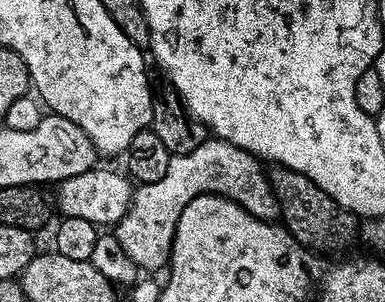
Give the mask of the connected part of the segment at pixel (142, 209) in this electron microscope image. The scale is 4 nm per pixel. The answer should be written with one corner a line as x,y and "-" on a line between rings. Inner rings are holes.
188,154
175,155
170,160
168,174
162,180
145,186
137,185
127,212
114,227
120,246
143,271
156,272
152,270
160,267
163,269
169,263
178,216
182,208
186,208
186,204
190,204
190,200
194,200
200,194
215,192
234,196
234,201
242,208
246,208
246,212
250,212
255,218
272,220
277,217
278,203
276,195
272,192
271,182
264,185
264,194
262,192
256,194
254,188
250,186
250,180
244,184
242,178
226,178
226,174
216,174
216,168
192,168
190,164
192,160

